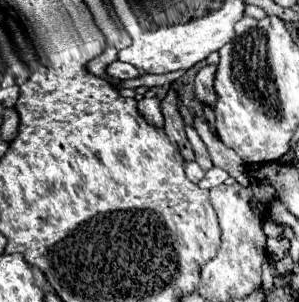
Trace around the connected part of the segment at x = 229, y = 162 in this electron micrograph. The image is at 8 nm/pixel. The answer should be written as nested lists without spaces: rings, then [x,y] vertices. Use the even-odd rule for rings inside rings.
[[[194,116],[194,128],[198,130],[202,142],[206,144],[212,162],[214,162],[218,168],[226,170],[236,182],[240,182],[240,184],[246,186],[246,184],[248,184],[248,176],[246,176],[246,164],[242,162],[242,158],[240,158],[236,152],[232,152],[230,148],[226,148],[226,146],[208,130],[208,124],[202,122],[200,116]]]

